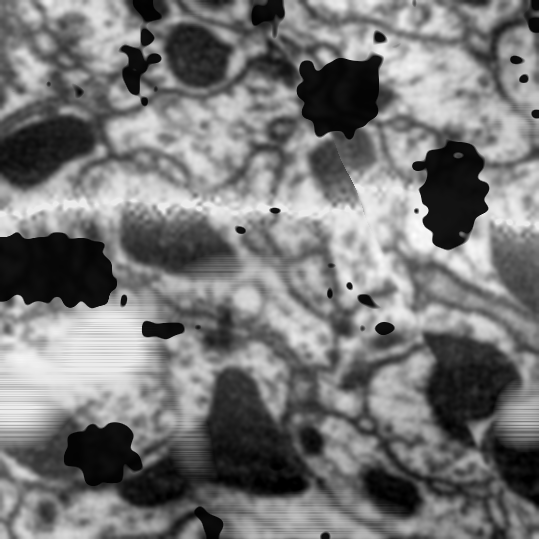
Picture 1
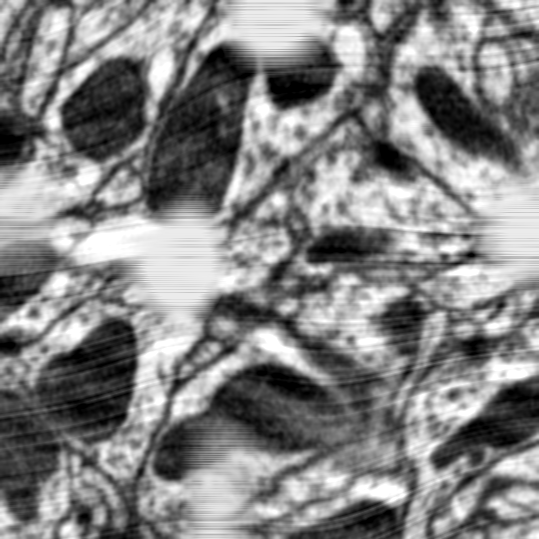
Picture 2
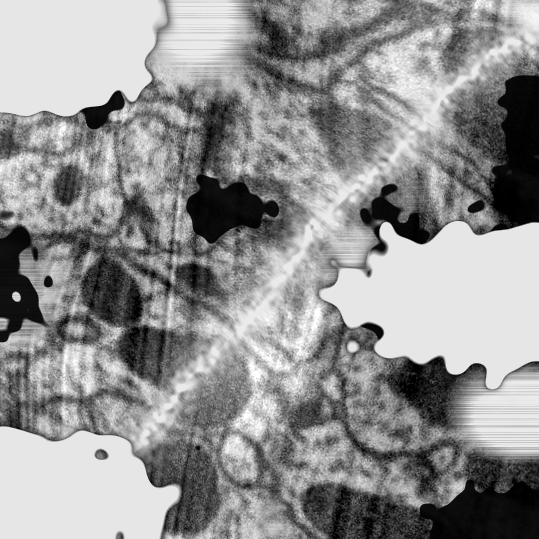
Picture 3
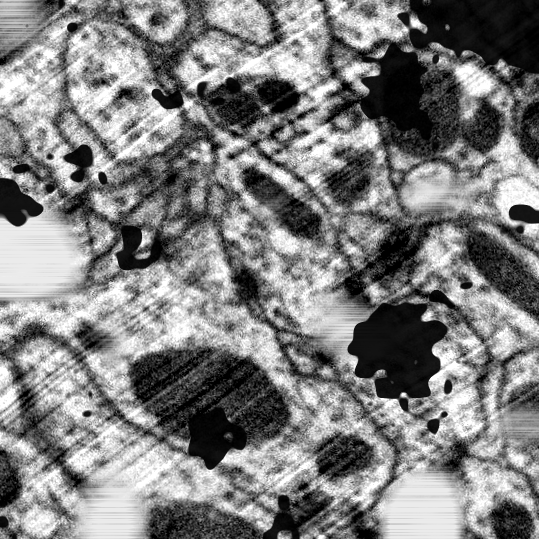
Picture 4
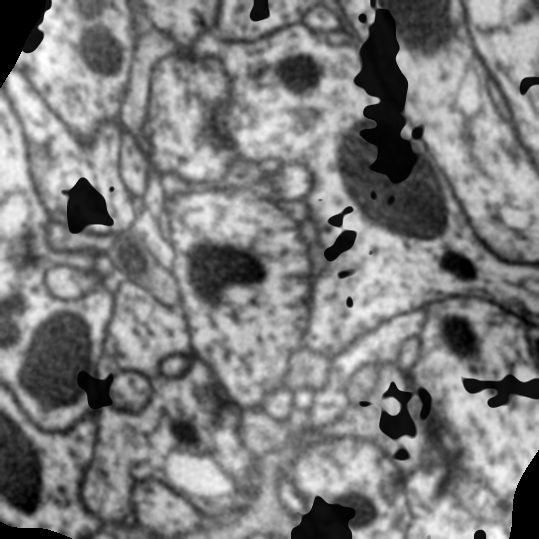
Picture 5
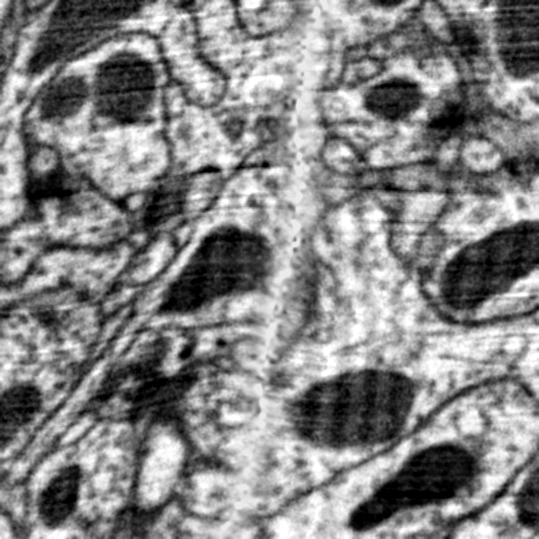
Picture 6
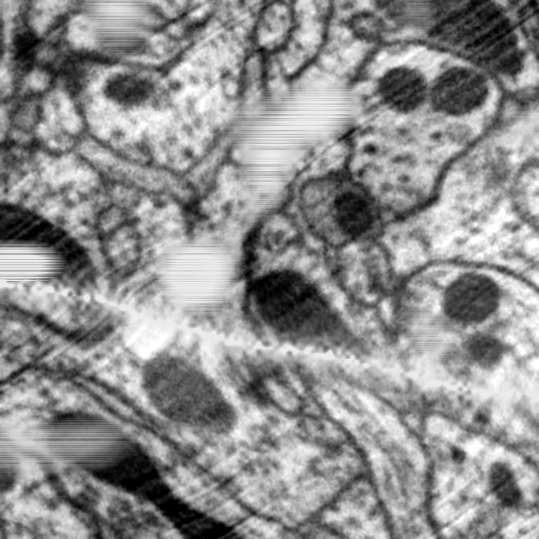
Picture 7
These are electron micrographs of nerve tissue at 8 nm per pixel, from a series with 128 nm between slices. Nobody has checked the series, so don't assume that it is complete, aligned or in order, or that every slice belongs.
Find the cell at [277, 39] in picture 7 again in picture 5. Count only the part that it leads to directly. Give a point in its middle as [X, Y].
[163, 511]

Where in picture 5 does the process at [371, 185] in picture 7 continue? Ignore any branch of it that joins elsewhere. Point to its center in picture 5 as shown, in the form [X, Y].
[49, 347]

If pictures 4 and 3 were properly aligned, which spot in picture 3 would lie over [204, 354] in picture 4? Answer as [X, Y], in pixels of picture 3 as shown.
[332, 167]

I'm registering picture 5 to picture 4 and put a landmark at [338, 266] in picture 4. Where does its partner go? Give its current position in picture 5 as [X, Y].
[189, 254]

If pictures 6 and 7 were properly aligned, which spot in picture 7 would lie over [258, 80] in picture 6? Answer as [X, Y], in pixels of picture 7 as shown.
[272, 96]

